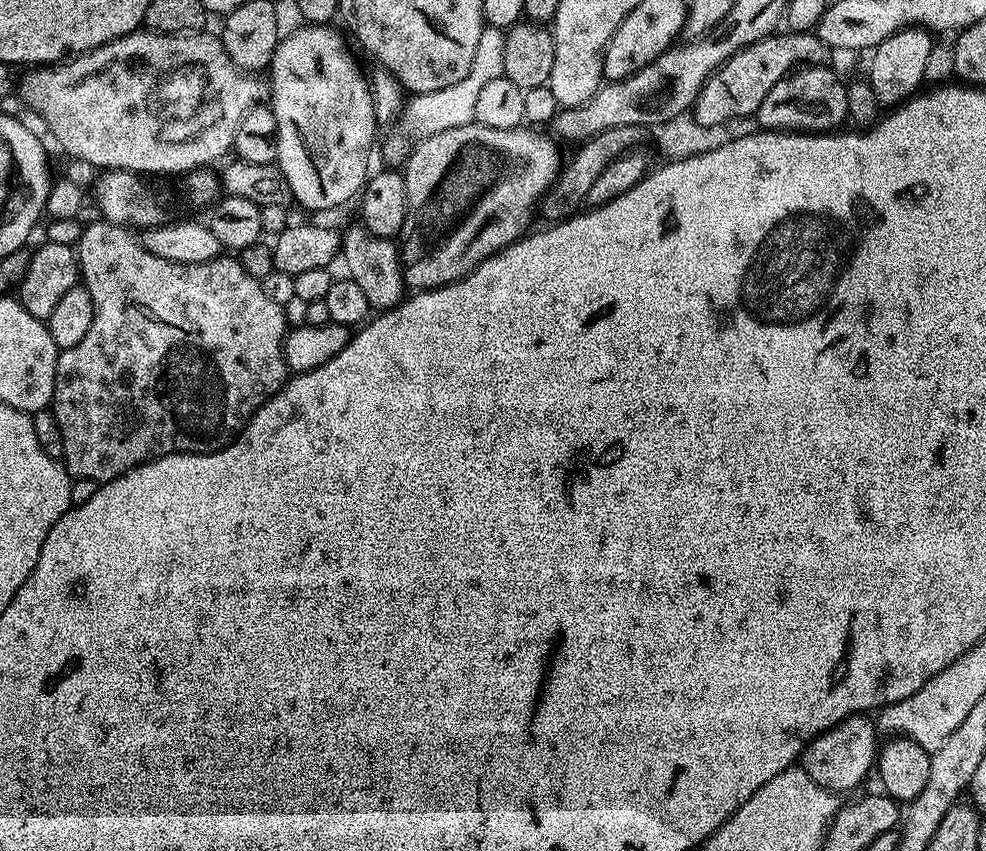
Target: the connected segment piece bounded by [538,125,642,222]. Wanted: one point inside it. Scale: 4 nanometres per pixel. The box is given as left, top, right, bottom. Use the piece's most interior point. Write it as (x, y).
(561, 201)

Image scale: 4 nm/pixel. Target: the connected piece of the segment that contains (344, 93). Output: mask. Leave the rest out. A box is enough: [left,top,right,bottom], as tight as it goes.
[270,24,378,213]

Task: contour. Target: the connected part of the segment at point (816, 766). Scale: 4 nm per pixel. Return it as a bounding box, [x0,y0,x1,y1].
[802,715,878,794]

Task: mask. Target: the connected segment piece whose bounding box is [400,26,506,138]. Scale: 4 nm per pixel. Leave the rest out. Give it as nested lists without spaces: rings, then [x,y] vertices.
[[[485,26],[482,35],[478,37],[478,50],[474,50],[474,62],[470,62],[470,71],[454,86],[446,86],[442,90],[421,92],[413,97],[405,107],[400,123],[408,132],[413,132],[416,138],[433,136],[442,130],[454,130],[458,126],[466,126],[475,121],[474,106],[478,102],[478,94],[494,78],[504,75],[506,62],[506,32],[502,28]]]

